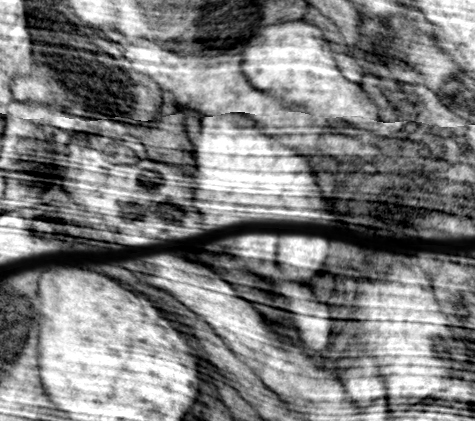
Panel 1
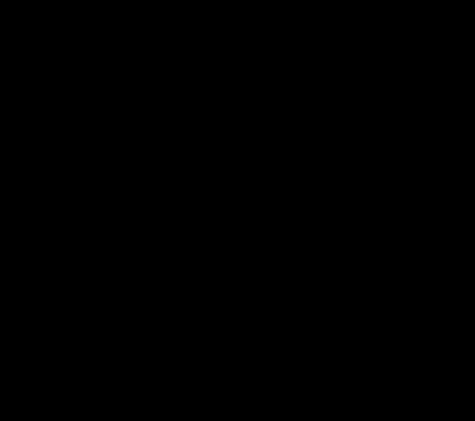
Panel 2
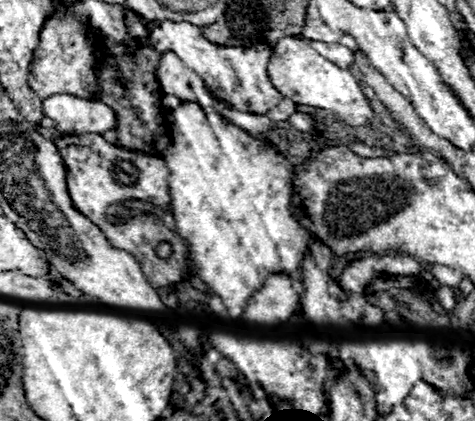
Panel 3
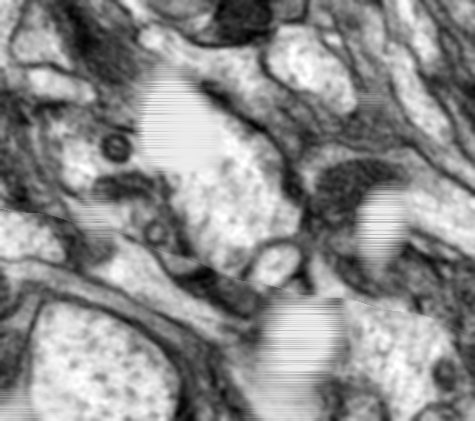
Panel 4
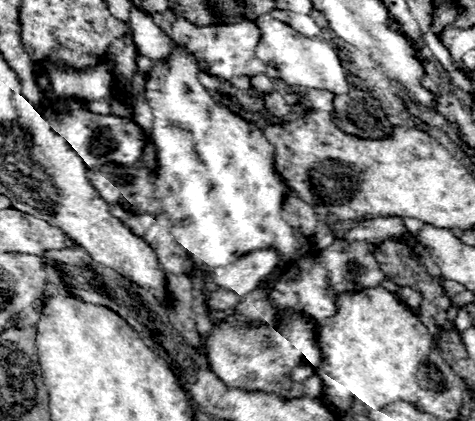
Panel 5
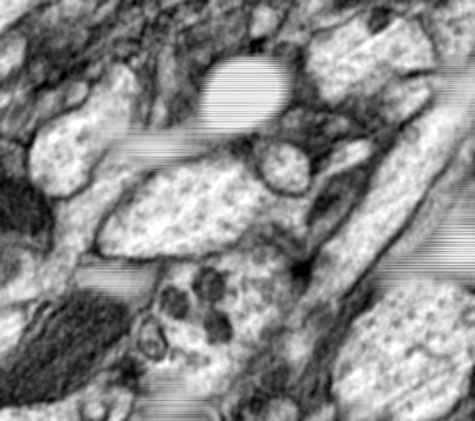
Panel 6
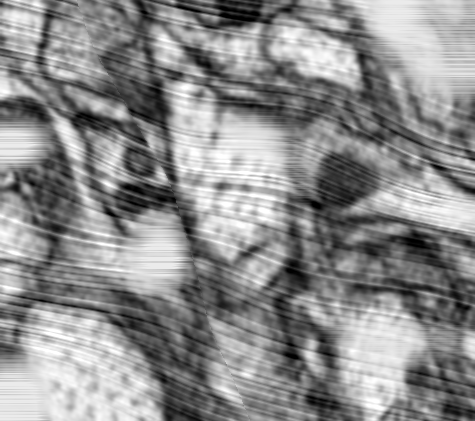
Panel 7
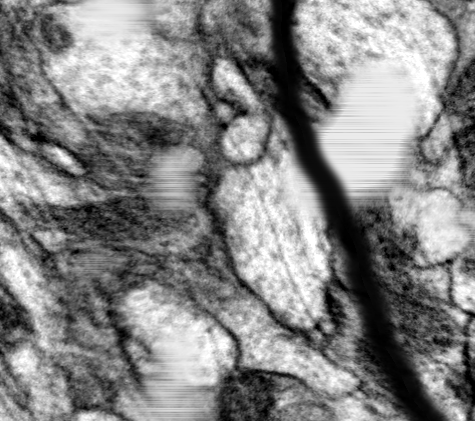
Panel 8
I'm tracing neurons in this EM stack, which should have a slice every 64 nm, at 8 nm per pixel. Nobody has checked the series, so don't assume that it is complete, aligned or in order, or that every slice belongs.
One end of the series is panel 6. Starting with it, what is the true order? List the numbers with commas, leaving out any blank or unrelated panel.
6, 1, 8, 4, 3, 7, 5

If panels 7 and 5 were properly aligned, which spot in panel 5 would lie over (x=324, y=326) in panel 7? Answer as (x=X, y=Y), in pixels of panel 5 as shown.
(x=314, y=309)

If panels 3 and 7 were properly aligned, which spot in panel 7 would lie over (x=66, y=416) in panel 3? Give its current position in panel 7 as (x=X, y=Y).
(x=66, y=419)

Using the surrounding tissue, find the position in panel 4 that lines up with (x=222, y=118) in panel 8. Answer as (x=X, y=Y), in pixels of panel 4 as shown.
(x=298, y=283)

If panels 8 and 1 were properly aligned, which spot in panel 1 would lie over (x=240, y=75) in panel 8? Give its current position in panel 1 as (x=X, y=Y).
(x=301, y=331)

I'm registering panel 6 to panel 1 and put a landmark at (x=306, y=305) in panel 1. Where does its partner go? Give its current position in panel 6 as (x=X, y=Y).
(x=335, y=162)

